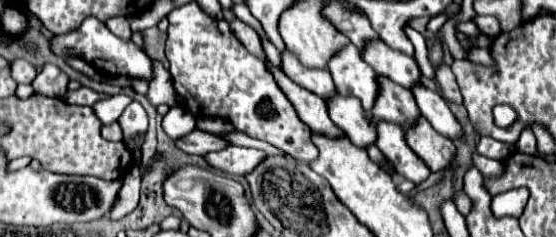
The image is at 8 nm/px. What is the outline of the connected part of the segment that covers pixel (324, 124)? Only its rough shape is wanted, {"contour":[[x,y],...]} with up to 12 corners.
{"contour":[[274,73],[278,87],[302,121],[326,137],[344,137],[328,117],[328,103]]}

